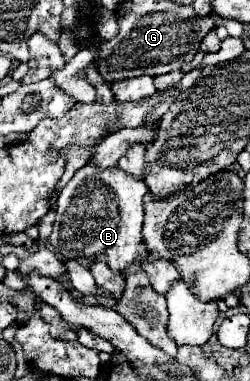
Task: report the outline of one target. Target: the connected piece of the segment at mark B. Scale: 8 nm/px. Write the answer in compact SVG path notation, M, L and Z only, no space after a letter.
M86 163L58 195L58 209L50 243L68 259L90 267L94 261L104 261L112 271L124 271L132 261L148 257L142 241L144 207L142 197L148 193L144 181L130 177L120 167L98 169L96 163Z

